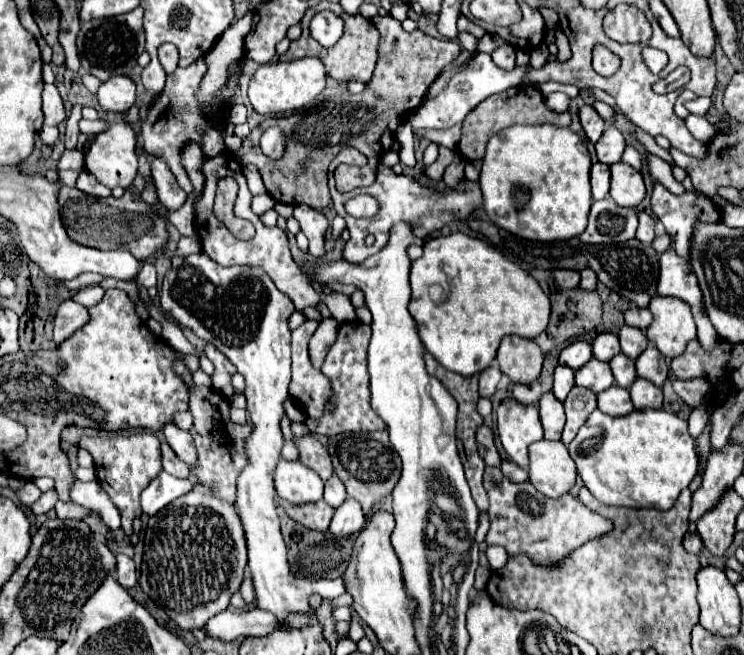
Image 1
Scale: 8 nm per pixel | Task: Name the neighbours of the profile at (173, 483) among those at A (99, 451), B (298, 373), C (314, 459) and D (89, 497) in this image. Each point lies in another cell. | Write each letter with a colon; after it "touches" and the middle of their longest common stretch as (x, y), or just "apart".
A: touches (144, 489)
B: apart
C: apart
D: apart

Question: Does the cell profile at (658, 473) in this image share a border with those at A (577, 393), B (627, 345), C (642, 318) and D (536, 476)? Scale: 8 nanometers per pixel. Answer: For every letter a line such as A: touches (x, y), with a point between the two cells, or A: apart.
A: touches (581, 426)
B: apart
C: apart
D: touches (572, 460)

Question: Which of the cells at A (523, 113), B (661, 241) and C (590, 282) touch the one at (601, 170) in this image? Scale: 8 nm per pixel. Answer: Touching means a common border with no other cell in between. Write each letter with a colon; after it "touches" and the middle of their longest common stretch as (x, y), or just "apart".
A: apart
B: apart
C: apart

